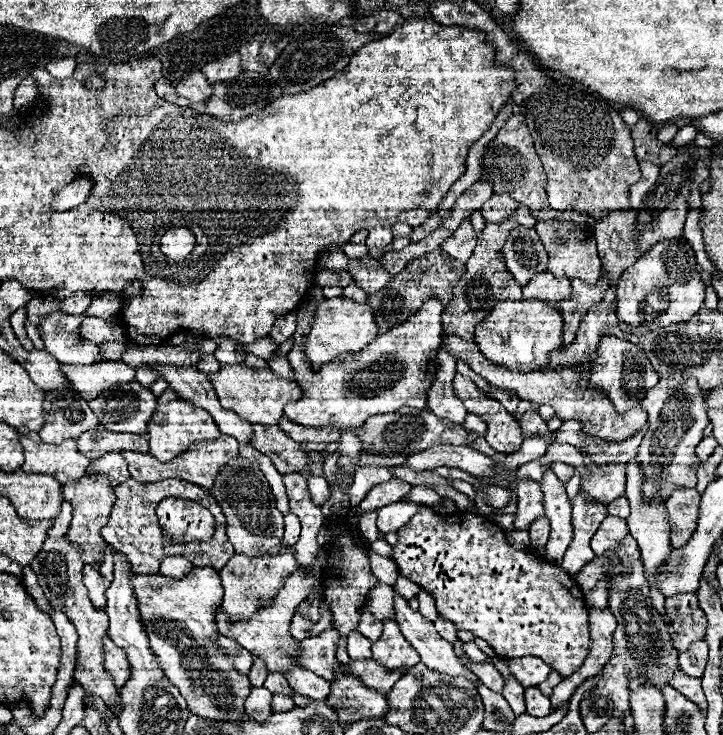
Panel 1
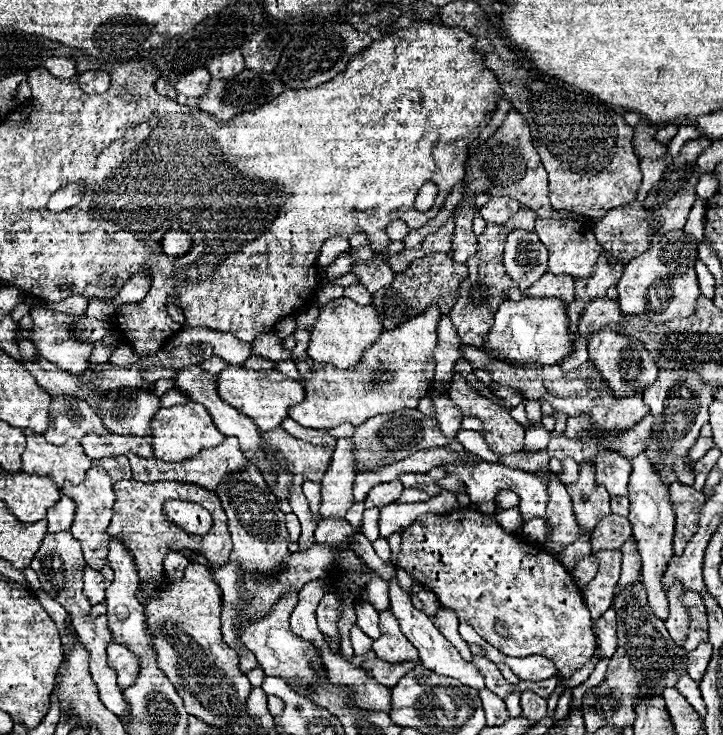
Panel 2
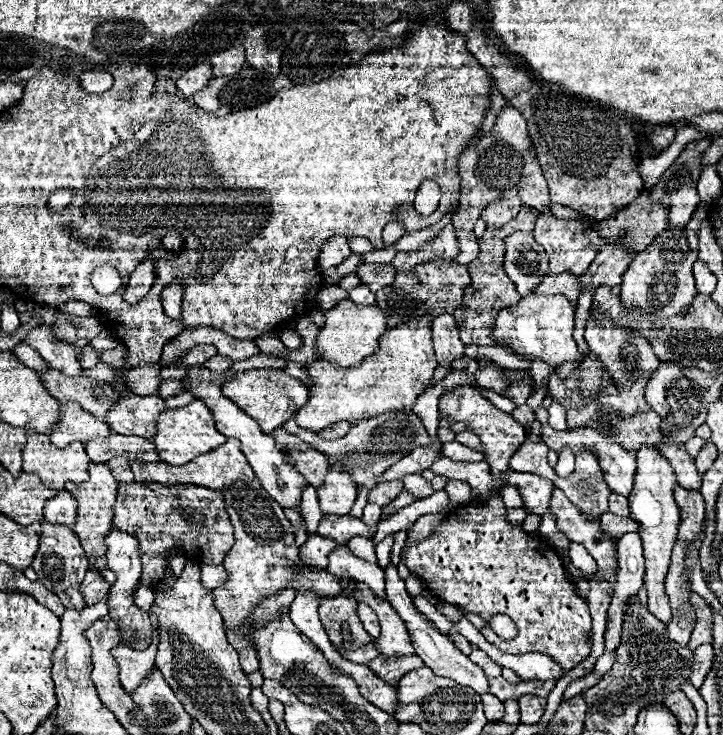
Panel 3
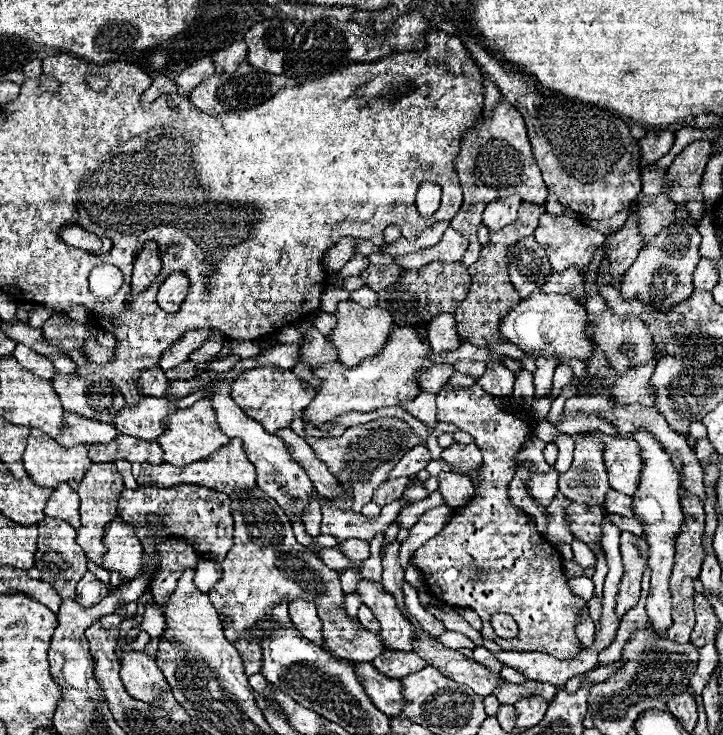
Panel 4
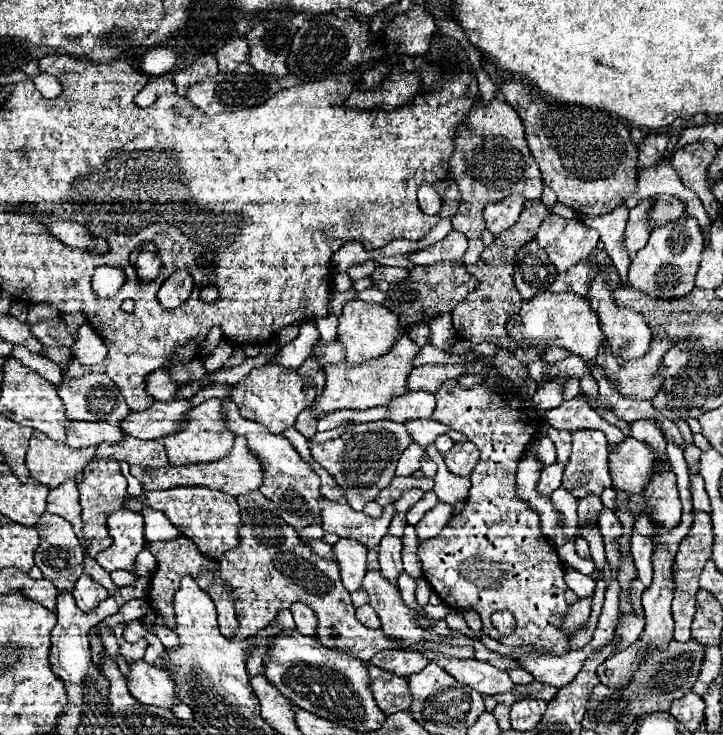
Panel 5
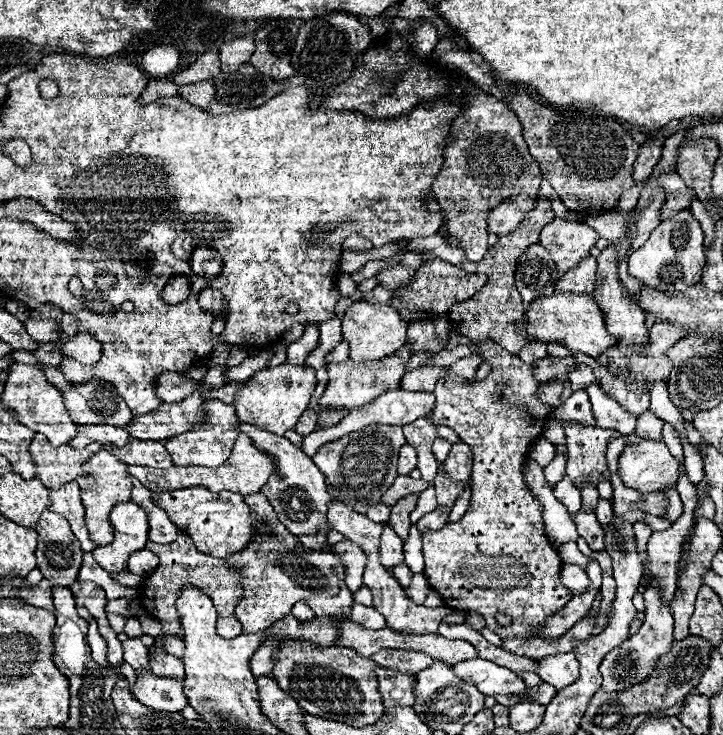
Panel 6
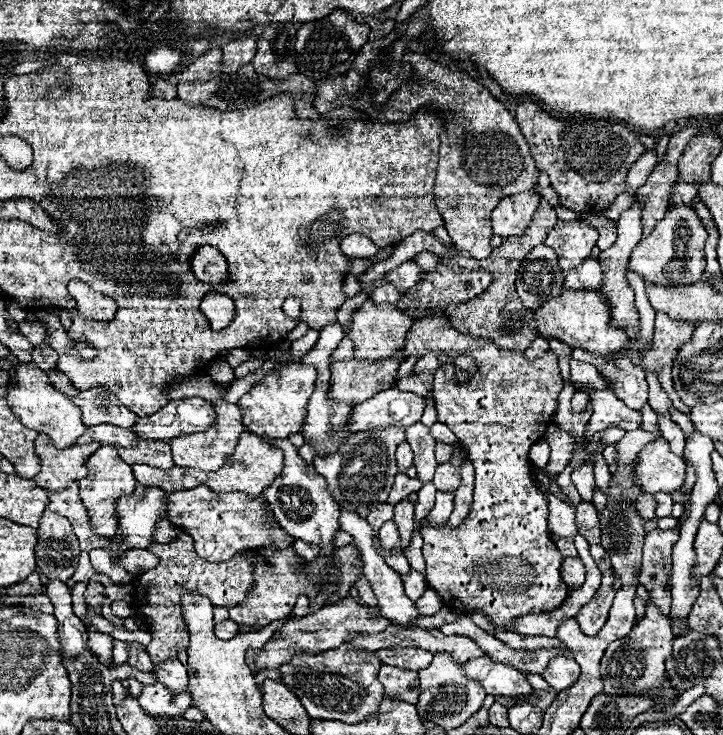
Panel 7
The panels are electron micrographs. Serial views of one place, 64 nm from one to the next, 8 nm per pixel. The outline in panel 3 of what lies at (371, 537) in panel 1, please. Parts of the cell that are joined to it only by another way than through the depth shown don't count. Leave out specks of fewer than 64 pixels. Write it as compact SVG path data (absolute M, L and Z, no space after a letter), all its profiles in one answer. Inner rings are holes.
M368 504L368 506L364 508L364 516L362 516L362 520L366 522L366 526L376 528L378 522L380 522L380 516L382 516L382 508L376 506L376 504Z

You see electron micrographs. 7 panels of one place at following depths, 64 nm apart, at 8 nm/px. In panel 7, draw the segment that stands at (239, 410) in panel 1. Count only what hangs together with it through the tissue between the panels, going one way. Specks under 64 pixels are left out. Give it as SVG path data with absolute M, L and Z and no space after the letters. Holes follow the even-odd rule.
M296 362L278 364L238 400L244 426L256 434L268 434L270 438L288 438L288 434L298 432L306 416L308 398L314 392L314 382L316 370L312 366Z

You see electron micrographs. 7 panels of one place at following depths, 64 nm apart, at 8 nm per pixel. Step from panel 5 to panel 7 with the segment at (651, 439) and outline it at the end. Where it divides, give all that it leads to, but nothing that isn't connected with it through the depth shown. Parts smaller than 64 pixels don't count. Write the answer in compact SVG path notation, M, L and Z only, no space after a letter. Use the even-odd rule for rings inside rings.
M648 404L642 408L642 430L646 430L646 432L658 432L660 430L658 428L658 416Z

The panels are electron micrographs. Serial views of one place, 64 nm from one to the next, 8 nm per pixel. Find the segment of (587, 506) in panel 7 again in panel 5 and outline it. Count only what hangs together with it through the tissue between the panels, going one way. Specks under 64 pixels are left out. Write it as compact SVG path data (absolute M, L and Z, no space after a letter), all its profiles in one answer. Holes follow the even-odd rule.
M592 524L590 528L584 528L584 530L580 532L580 536L582 536L584 540L588 540L590 550L592 550L592 560L594 560L596 568L602 570L604 564L606 564L606 558L604 558L604 542L602 542L602 536L600 536L600 532L598 532L598 526Z

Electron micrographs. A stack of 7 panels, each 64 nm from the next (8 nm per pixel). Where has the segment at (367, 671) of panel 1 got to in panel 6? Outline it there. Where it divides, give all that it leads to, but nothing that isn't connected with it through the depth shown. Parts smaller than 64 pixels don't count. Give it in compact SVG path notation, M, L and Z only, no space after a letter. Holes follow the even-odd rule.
M384 650L384 652L376 652L376 656L372 656L372 660L378 666L384 668L392 668L398 670L402 674L416 674L424 668L428 668L434 660L424 654L424 652L412 652L412 650Z

